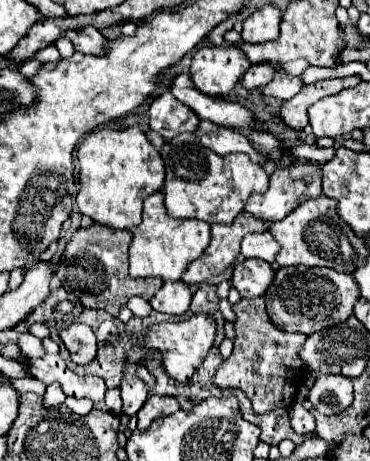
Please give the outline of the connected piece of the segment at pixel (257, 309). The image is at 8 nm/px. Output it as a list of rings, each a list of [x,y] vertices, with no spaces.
[[[264,298],[240,300],[232,306],[238,320],[234,350],[230,358],[226,358],[214,374],[214,386],[218,388],[238,388],[246,392],[246,396],[254,404],[254,412],[262,414],[272,408],[290,408],[294,394],[298,392],[298,384],[304,378],[302,362],[298,362],[298,348],[306,340],[304,334],[286,334],[276,326],[270,326],[270,318],[266,318]]]

